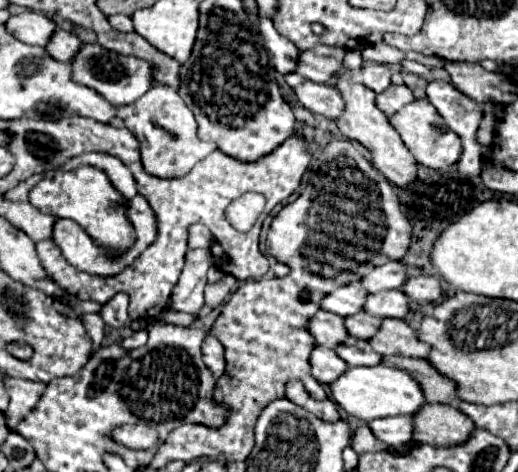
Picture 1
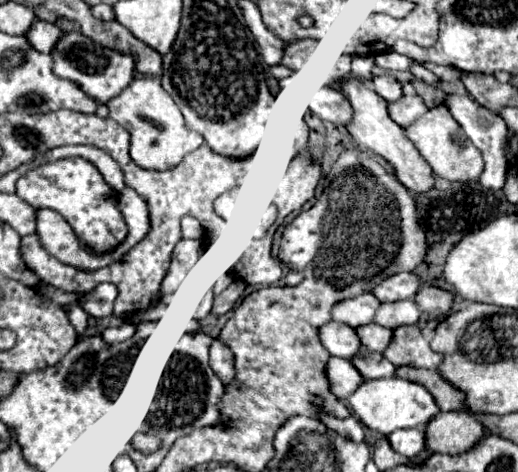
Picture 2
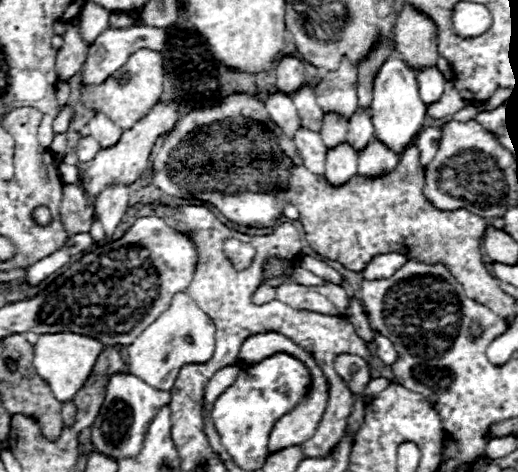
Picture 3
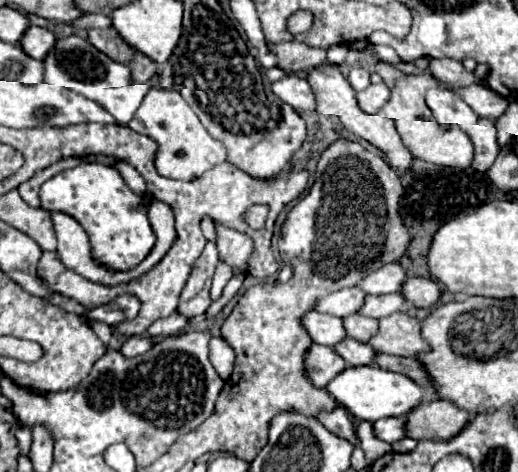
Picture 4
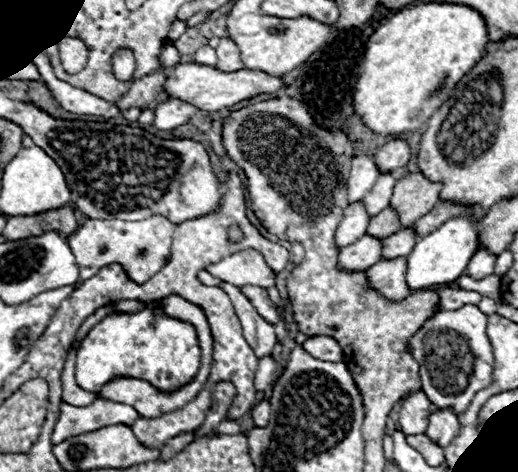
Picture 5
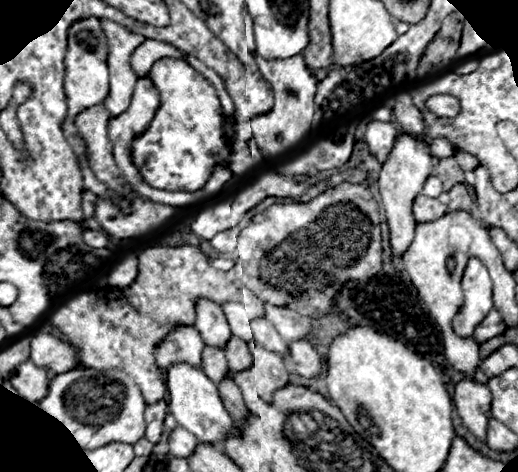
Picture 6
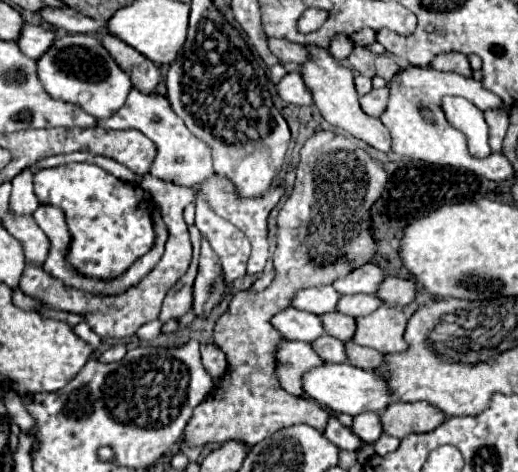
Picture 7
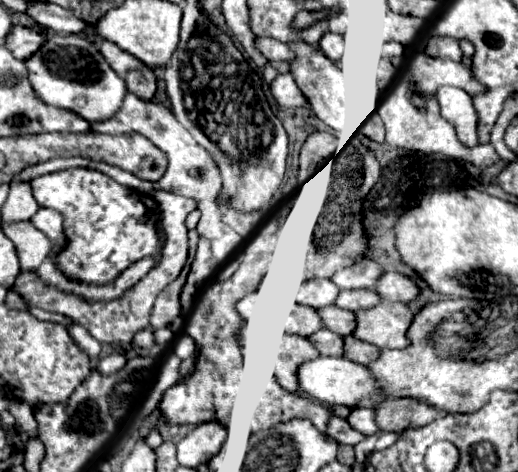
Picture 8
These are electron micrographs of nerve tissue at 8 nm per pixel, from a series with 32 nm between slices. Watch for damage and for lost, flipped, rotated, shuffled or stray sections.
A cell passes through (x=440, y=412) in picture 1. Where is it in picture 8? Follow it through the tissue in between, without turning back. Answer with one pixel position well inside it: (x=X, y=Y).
(x=395, y=416)

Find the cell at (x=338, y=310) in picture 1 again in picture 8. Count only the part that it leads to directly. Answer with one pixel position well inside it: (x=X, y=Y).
(x=322, y=292)

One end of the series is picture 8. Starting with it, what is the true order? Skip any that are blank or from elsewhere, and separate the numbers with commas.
8, 7, 6, 5, 4, 3, 2, 1

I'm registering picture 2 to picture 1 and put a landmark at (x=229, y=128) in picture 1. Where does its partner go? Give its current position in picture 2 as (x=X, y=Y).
(x=216, y=120)

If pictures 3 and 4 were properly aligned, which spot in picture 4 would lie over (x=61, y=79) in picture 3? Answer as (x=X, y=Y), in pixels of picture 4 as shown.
(x=434, y=63)

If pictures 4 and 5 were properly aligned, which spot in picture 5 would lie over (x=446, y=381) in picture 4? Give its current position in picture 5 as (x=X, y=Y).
(x=482, y=187)

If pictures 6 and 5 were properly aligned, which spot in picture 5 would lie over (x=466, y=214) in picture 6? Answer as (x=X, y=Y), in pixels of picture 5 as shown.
(x=224, y=21)

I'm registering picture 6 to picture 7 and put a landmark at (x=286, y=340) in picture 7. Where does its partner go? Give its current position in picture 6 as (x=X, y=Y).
(x=189, y=320)

